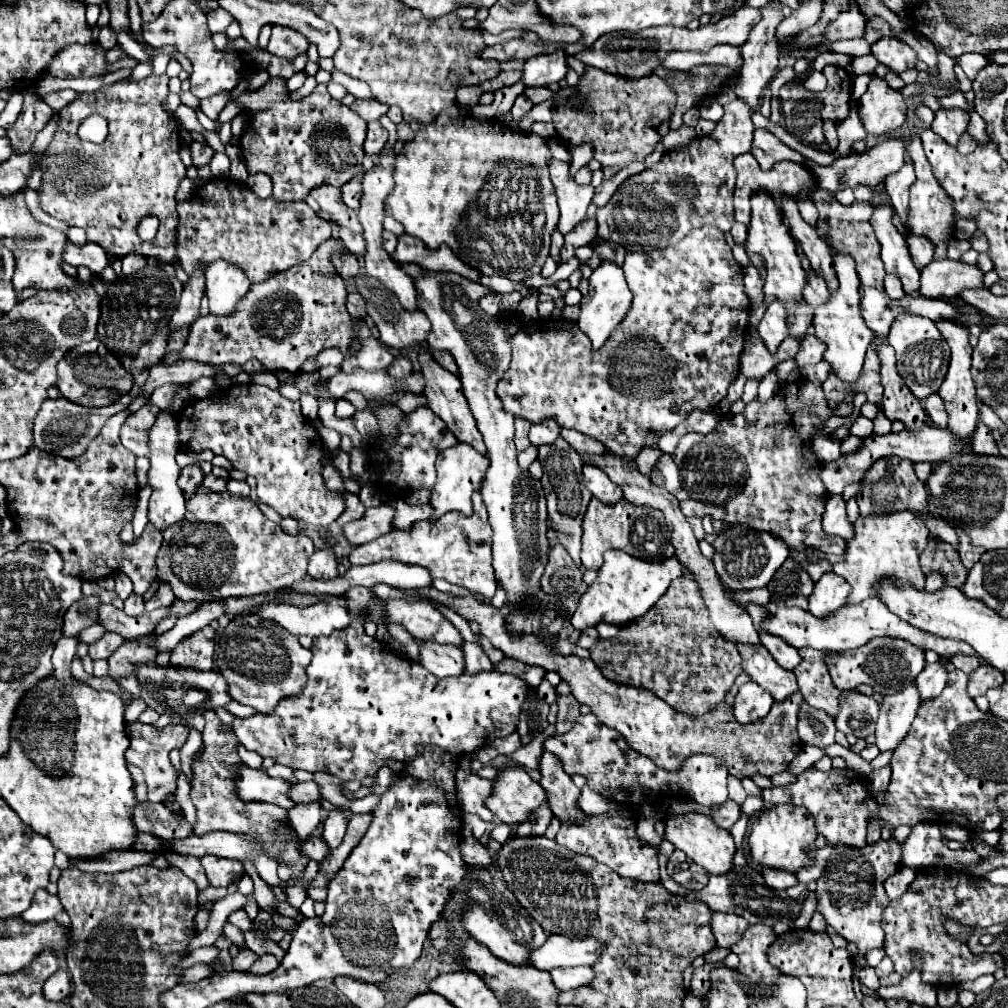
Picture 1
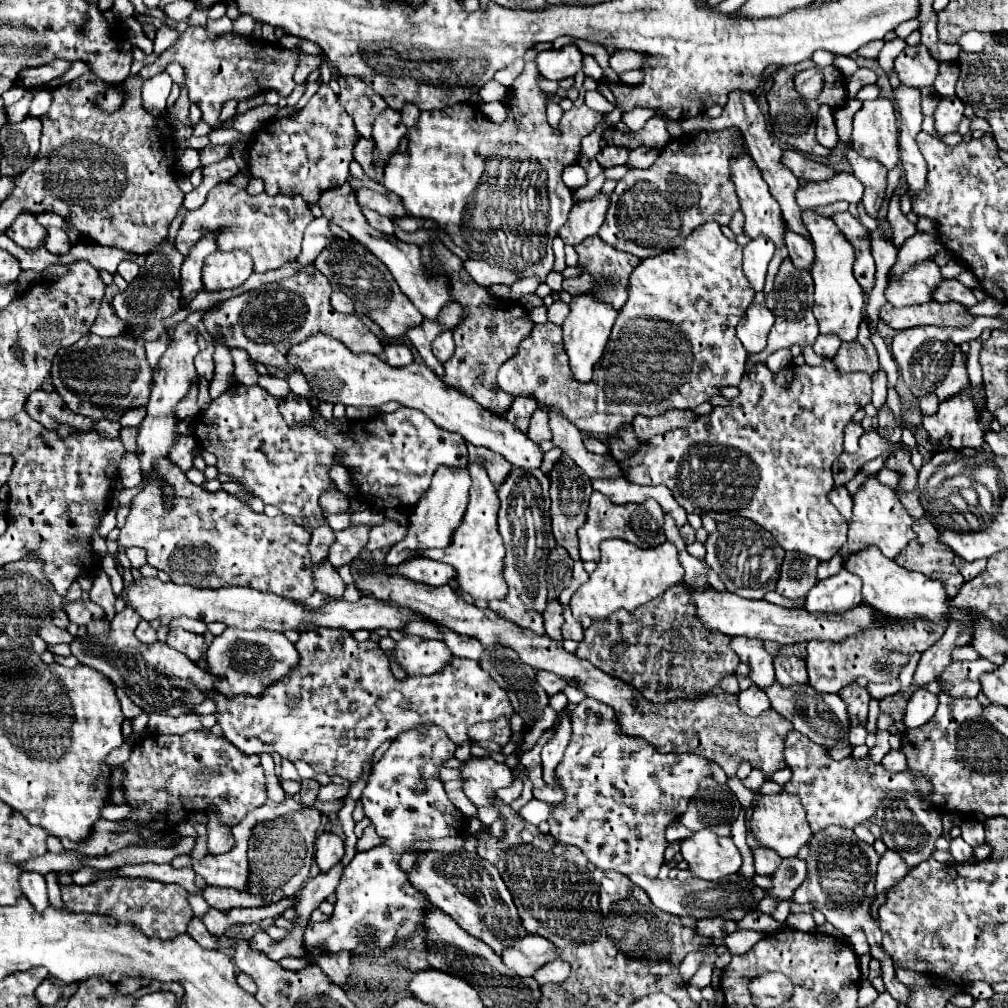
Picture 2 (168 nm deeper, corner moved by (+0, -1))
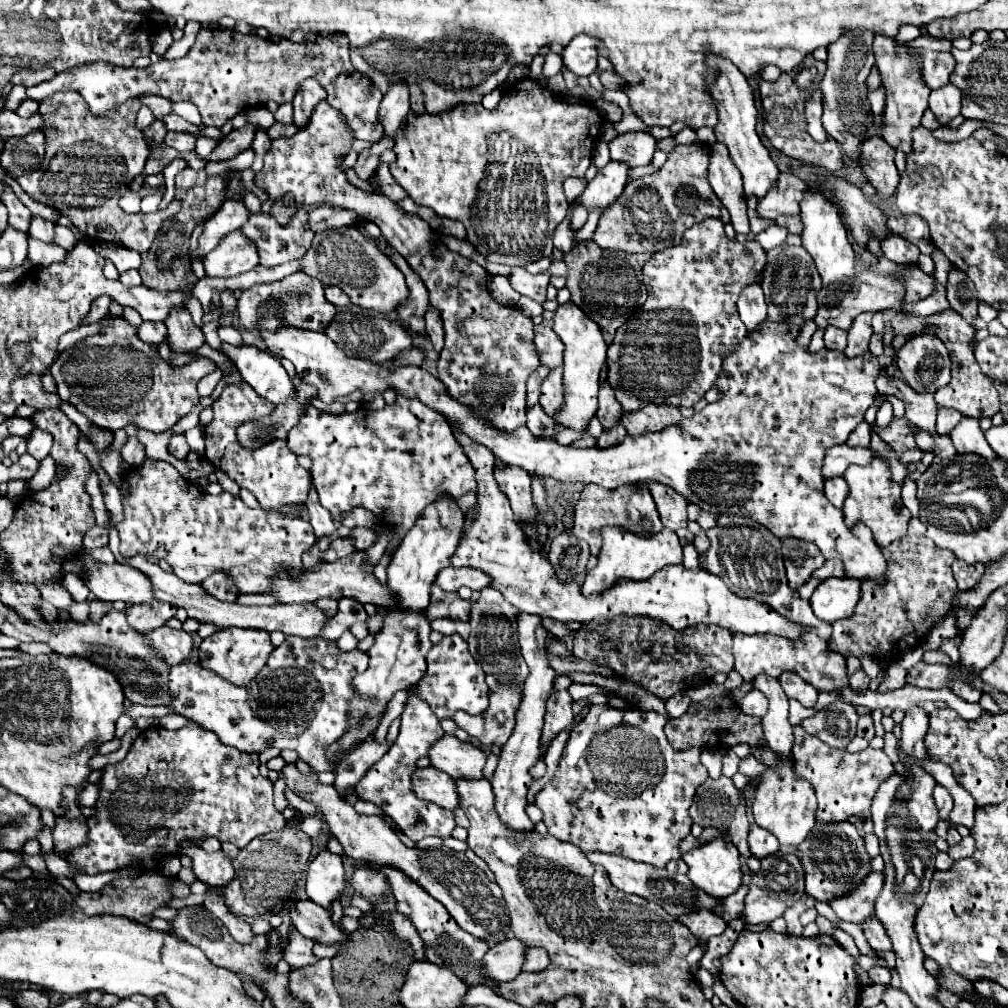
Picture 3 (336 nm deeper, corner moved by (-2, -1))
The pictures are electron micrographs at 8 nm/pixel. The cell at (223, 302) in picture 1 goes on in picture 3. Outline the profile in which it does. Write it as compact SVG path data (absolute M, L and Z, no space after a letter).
M241 229L231 231L221 239L221 245L203 257L203 265L209 277L235 277L259 265L257 247L251 239L245 239Z

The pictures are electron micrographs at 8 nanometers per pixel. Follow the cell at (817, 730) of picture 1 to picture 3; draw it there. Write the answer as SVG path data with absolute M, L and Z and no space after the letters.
M835 701L827 709L817 711L817 715L813 715L811 719L805 719L801 725L807 733L819 737L823 743L835 749L845 749L855 737L857 719L859 715L853 705Z

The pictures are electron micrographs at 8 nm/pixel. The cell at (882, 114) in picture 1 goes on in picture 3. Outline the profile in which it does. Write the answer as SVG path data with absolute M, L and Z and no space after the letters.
M871 137L861 145L861 173L881 199L889 199L897 191L899 171L893 155L895 149L881 137Z

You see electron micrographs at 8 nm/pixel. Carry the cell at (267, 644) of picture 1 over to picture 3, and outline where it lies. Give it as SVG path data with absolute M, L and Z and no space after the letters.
M229 627L229 629L221 629L221 631L213 633L211 637L207 637L201 643L199 663L201 663L201 667L211 669L213 673L223 677L225 681L239 685L239 687L247 687L249 681L265 667L265 661L271 655L271 651L273 651L273 645L269 641L267 631Z

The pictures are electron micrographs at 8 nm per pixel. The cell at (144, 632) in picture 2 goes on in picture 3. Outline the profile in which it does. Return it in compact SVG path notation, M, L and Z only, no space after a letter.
M153 599L153 603L143 603L141 607L129 607L127 621L135 631L145 633L145 631L165 625L167 619L175 617L175 611L177 611L175 605L161 603L161 601Z

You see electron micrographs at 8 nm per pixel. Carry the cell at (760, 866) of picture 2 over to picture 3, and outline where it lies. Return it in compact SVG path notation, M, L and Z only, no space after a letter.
M751 823L751 827L749 827L749 849L751 849L753 857L757 857L761 861L769 855L775 855L779 849L779 843L771 831L765 831L763 827L757 827L757 823Z

